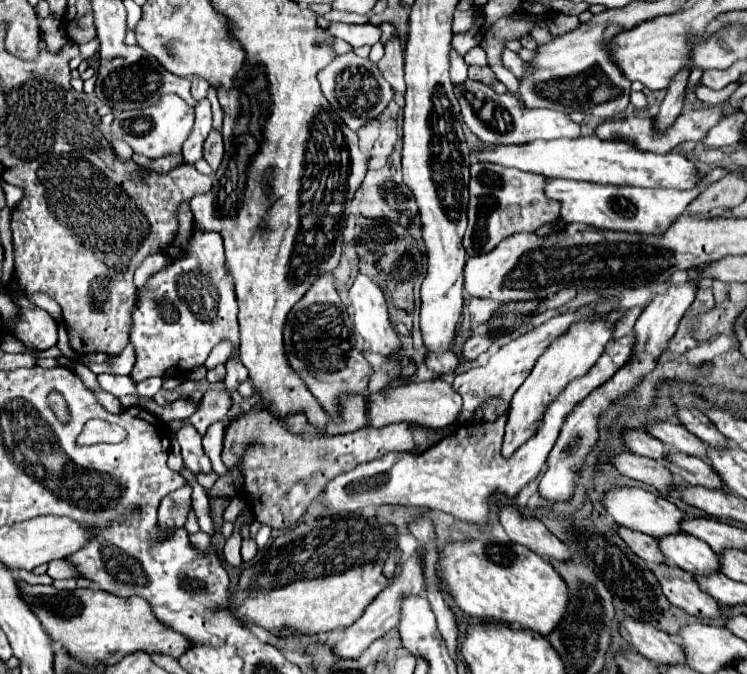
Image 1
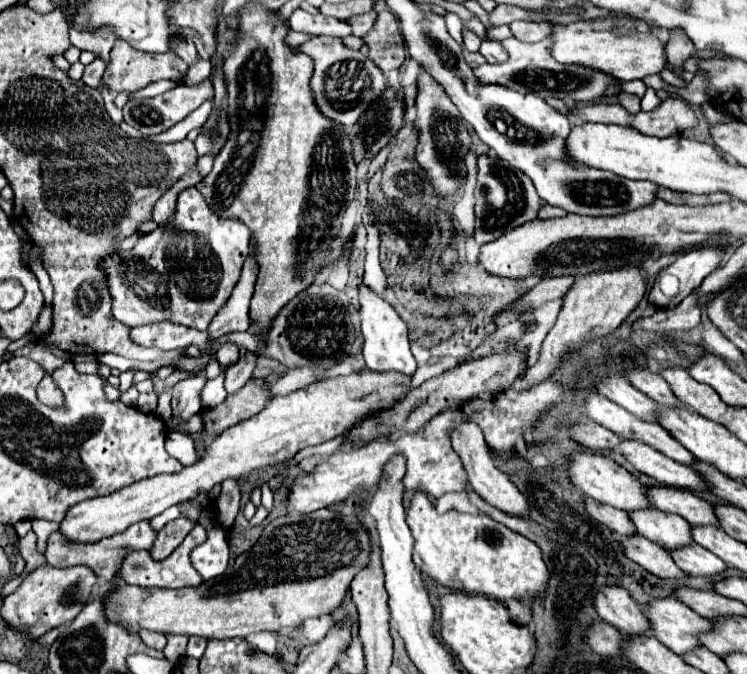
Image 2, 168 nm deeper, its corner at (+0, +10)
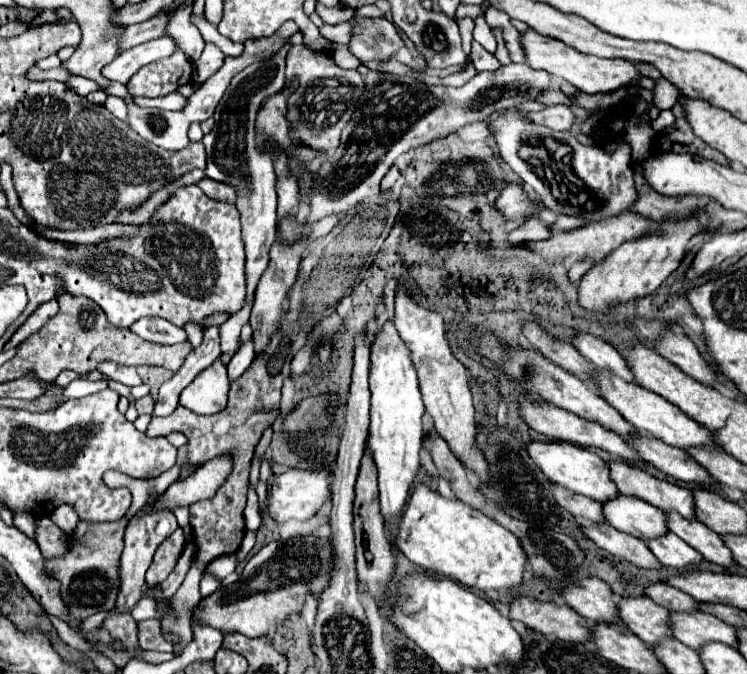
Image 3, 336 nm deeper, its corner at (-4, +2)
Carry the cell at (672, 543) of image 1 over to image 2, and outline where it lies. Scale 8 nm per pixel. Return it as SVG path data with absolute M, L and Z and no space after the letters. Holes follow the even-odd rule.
M646 509L638 513L628 513L634 521L638 533L666 551L680 549L682 545L692 545L692 525L674 513L662 513L658 509Z

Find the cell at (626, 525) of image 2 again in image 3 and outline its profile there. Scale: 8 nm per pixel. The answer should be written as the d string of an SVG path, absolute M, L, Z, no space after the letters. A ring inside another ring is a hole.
M552 483L552 495L556 499L556 503L560 507L564 507L568 513L572 513L578 521L604 521L602 511L600 511L600 503L586 497L586 495L578 495L558 483Z

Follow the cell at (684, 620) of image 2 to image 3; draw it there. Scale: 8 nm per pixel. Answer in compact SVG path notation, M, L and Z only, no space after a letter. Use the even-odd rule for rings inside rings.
M620 597L616 607L618 619L646 645L654 645L654 641L670 635L670 611L654 605L648 597Z

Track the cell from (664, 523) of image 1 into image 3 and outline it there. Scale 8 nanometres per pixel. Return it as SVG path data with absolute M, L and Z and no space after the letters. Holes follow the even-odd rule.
M530 441L526 445L526 451L550 481L560 483L562 487L566 487L574 493L582 493L600 503L618 495L616 485L610 481L610 471L608 471L608 465L604 463L604 459L600 459L596 453L592 453L584 447L578 447L578 445L566 443L566 441Z

